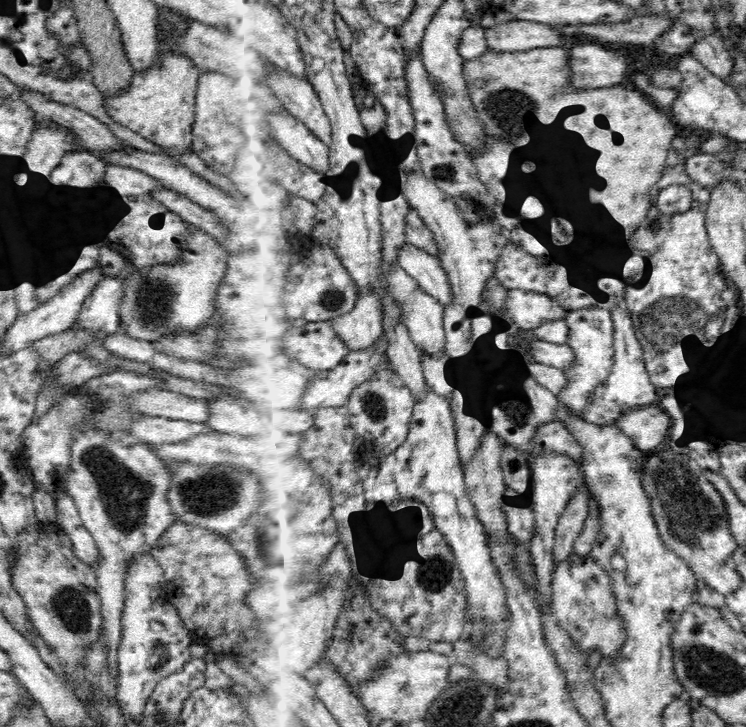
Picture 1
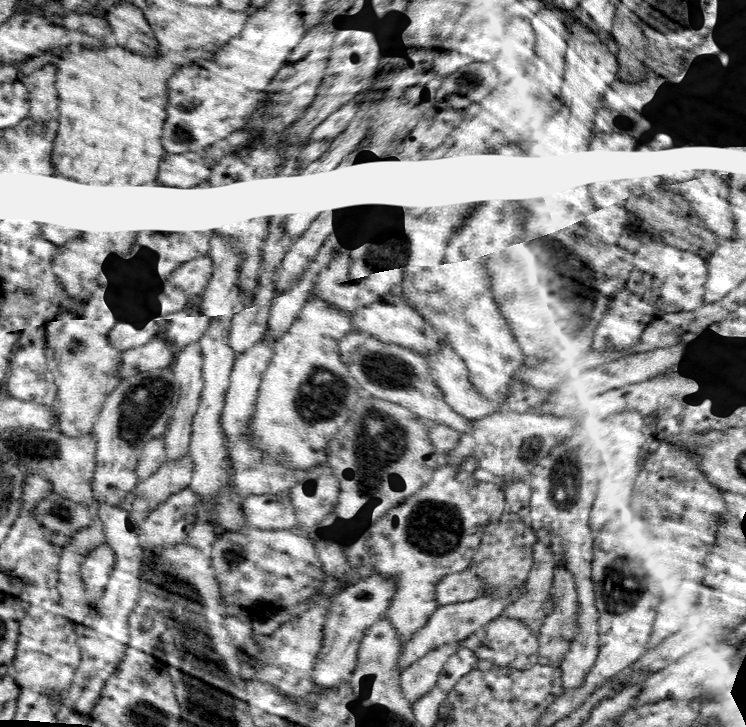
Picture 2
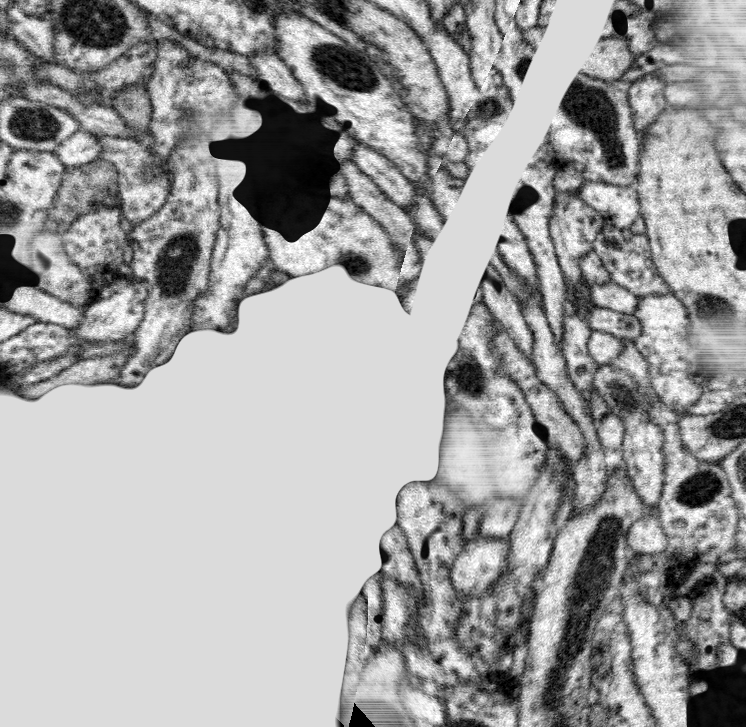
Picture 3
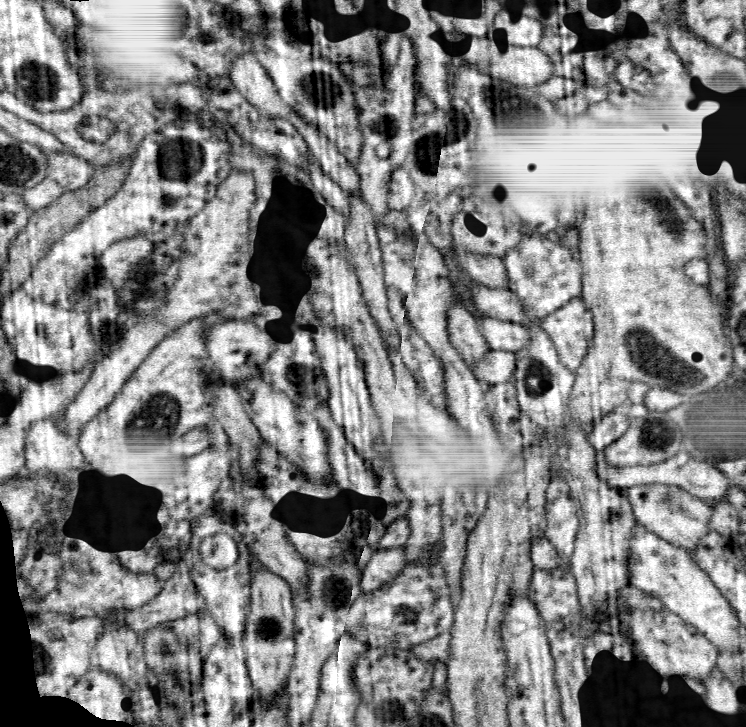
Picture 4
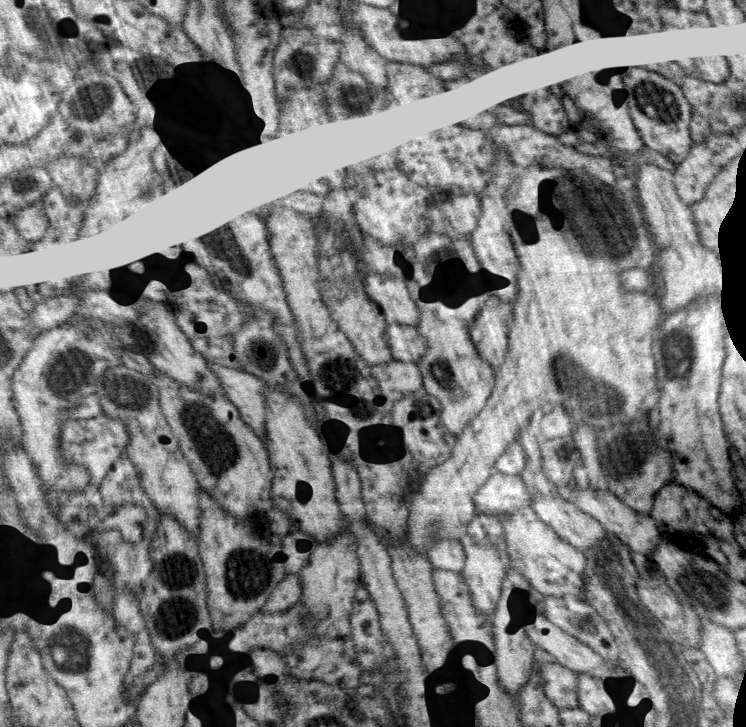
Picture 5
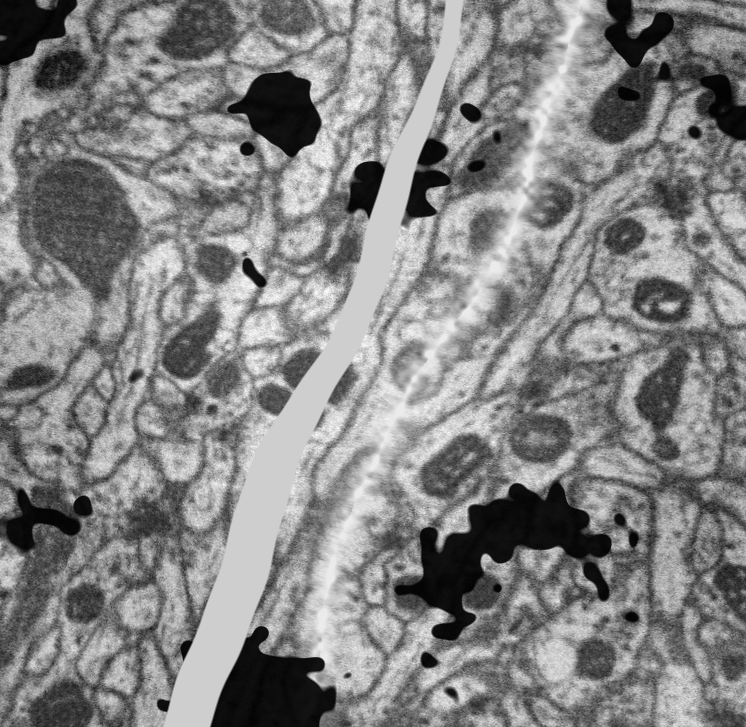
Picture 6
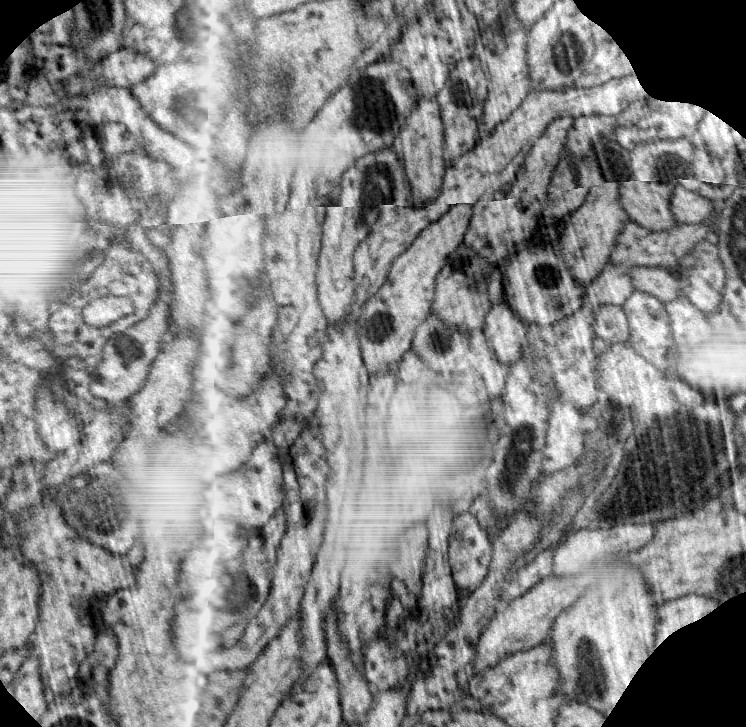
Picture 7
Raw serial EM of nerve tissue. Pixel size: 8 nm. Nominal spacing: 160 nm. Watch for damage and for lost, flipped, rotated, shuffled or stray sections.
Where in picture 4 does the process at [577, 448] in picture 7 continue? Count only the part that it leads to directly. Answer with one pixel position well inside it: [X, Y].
[571, 327]

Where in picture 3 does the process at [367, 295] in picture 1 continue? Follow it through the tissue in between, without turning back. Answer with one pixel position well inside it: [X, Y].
[517, 450]

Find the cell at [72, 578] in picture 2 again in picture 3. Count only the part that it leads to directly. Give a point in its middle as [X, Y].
[587, 567]

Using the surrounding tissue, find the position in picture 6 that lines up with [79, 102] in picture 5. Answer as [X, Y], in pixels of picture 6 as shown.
[585, 167]

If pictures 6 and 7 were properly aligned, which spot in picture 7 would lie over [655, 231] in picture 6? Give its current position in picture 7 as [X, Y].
[263, 47]

